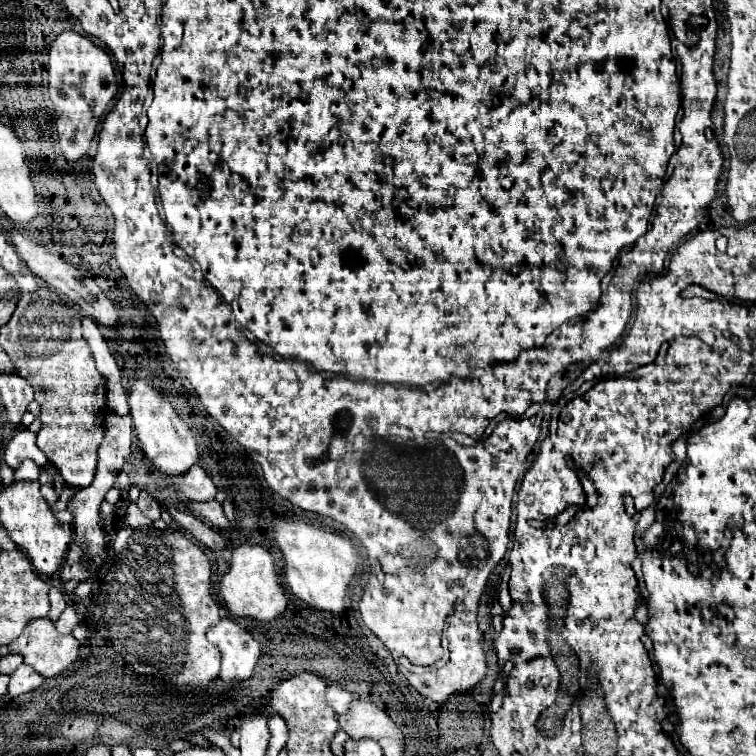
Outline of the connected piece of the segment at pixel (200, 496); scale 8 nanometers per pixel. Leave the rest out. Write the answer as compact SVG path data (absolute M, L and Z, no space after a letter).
M196 465L192 467L192 471L186 471L184 475L180 475L180 479L176 481L178 497L182 501L190 499L190 501L212 501L216 495L216 487L212 483L212 479L206 475L206 471Z

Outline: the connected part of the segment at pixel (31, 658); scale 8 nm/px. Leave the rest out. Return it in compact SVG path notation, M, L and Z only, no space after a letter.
M42 617L30 621L24 628L22 635L16 641L12 641L8 647L12 653L22 655L24 663L34 667L42 677L56 677L76 661L80 643L72 635L58 633L54 627L54 622L47 617Z

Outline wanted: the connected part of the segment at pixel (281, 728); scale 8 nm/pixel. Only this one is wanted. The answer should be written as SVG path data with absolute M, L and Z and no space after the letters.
M270 713L268 717L268 727L270 727L270 745L276 747L280 751L280 747L288 741L288 725L284 723L284 719L276 713Z

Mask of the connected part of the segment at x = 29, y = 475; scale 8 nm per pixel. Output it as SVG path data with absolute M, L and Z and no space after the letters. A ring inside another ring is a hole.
M26 461L26 463L22 463L14 471L14 479L16 481L36 481L38 479L38 473L40 473L40 467L34 465L34 463L30 463L30 461Z

